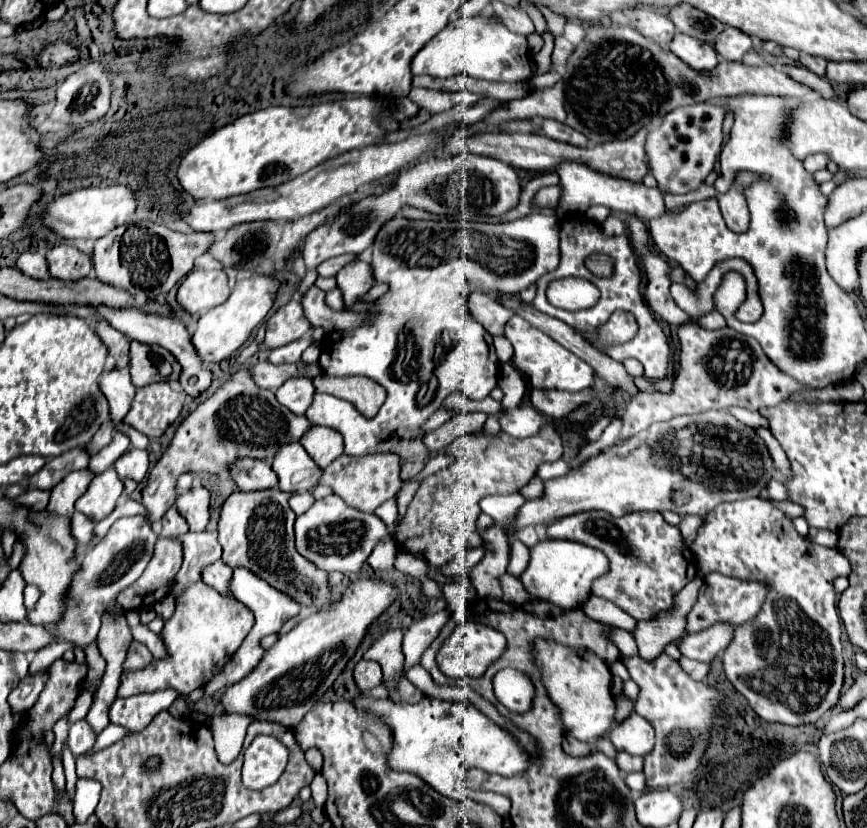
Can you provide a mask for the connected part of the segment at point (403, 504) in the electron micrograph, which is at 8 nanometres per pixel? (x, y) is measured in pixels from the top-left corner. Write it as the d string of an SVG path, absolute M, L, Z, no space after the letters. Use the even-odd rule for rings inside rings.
M405 482L405 484L401 486L401 492L399 492L399 516L397 516L395 526L397 526L397 524L399 524L399 520L405 516L407 504L409 504L409 500L413 498L413 492L415 492L415 488L417 488L417 486L419 486L417 482Z

